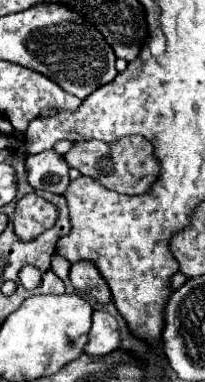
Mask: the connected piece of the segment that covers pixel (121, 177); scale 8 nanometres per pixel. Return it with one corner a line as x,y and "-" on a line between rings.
125,136
117,142
75,142
65,154
65,160
71,168
77,168
83,176
89,176
101,182
105,188
119,194
143,194
157,178
157,160
153,156
153,146
143,136

